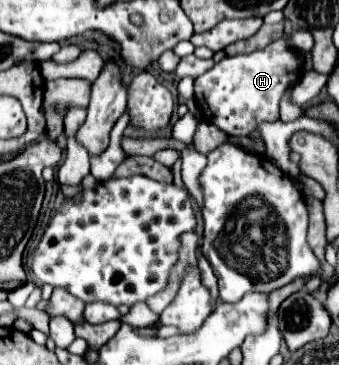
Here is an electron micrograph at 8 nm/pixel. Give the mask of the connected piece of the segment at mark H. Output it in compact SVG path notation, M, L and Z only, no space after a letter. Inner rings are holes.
M284 32L282 38L274 40L268 44L264 50L256 50L250 54L238 54L238 56L226 56L218 64L214 64L208 72L200 74L194 80L194 90L196 90L196 104L206 122L212 122L216 128L230 136L248 136L260 122L264 120L278 120L278 104L286 90L296 86L296 82L302 76L302 60L298 50L292 48L290 44L290 34Z

